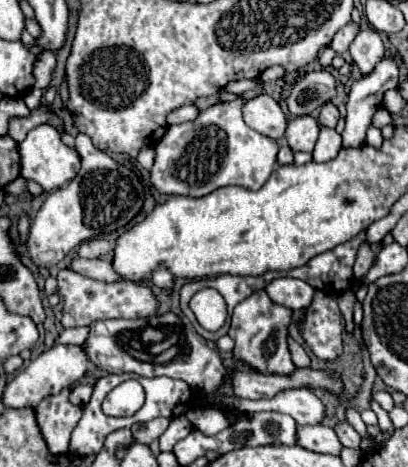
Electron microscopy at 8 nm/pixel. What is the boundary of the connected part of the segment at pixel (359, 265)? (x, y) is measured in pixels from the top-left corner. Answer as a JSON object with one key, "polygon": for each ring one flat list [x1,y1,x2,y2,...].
{"polygon":[[367,241,362,243,362,246,358,249,353,266,354,277,357,279,362,277,373,266,375,259,376,256,371,250,370,244]]}

